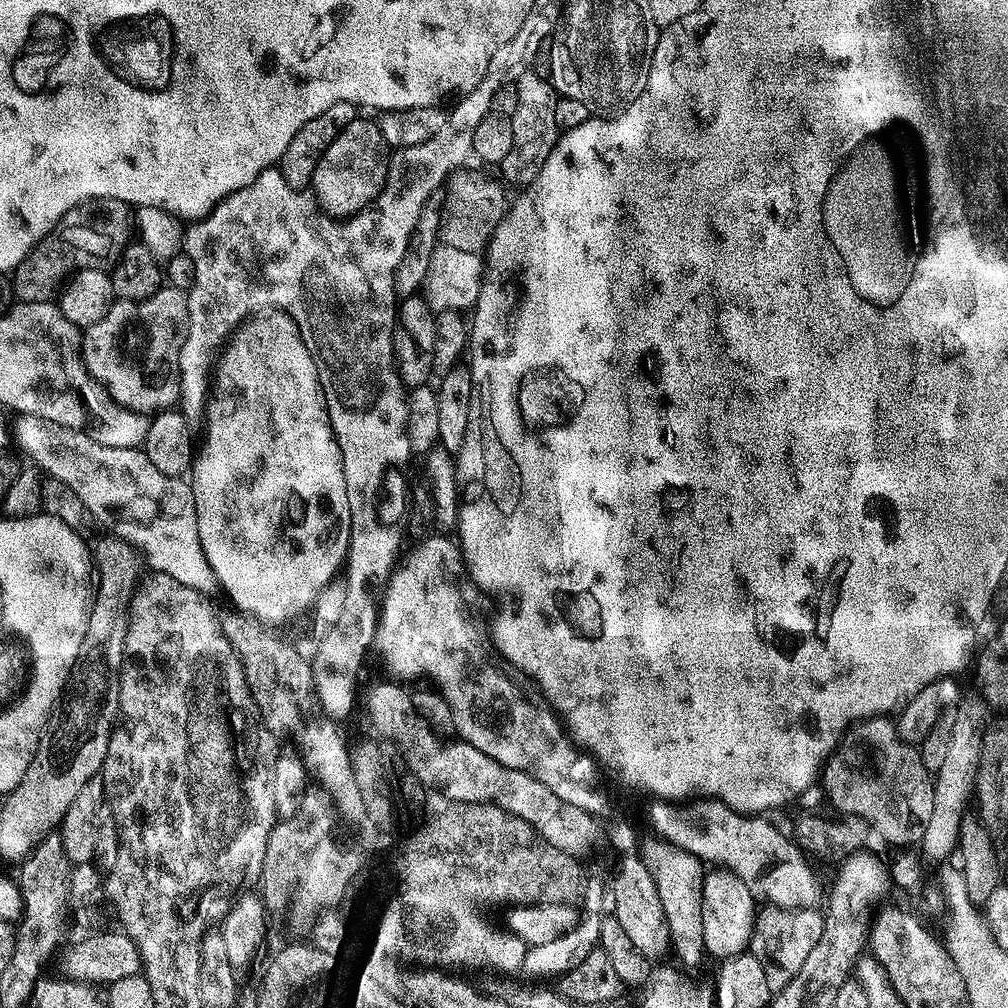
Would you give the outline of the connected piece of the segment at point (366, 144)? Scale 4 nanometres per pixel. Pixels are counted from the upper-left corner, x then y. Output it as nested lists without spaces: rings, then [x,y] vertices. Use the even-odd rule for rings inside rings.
[[[357,118],[350,122],[350,126],[330,142],[314,170],[310,192],[319,211],[327,217],[347,218],[368,207],[384,189],[389,155],[388,143],[382,138],[382,130],[375,119]]]

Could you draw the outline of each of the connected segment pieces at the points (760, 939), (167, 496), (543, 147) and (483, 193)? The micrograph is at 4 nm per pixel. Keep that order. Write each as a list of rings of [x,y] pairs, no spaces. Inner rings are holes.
[[[764,906],[756,913],[756,921],[752,927],[750,952],[759,956],[762,962],[762,974],[766,976],[766,986],[770,986],[773,994],[781,992],[798,974],[802,962],[806,962],[806,954],[814,950],[816,939],[824,929],[824,916],[819,911],[808,908],[773,908]]]
[[[17,415],[15,419],[14,444],[16,440],[17,446],[32,459],[29,461],[39,468],[45,477],[66,482],[66,486],[70,486],[70,490],[74,490],[74,494],[82,498],[82,506],[90,510],[93,521],[99,527],[101,524],[105,528],[105,533],[125,540],[129,546],[136,549],[143,563],[151,571],[166,574],[174,578],[174,582],[182,582],[182,586],[200,592],[203,596],[215,597],[215,592],[218,592],[216,575],[214,570],[210,570],[210,562],[206,562],[206,554],[198,538],[194,494],[181,477],[162,474],[162,470],[157,470],[140,448],[102,446],[90,439],[85,431],[58,426],[58,422],[50,422],[46,418]]]
[[[534,71],[523,72],[514,85],[517,105],[510,117],[514,130],[514,142],[510,154],[498,166],[498,172],[509,185],[520,184],[526,186],[542,170],[542,162],[550,158],[550,150],[558,139],[558,127],[552,121],[552,106],[554,103],[554,89],[545,77]]]
[[[472,166],[455,168],[447,176],[442,189],[444,217],[439,217],[438,220],[439,243],[454,246],[457,250],[466,250],[477,254],[485,251],[489,237],[492,236],[506,211],[505,185],[499,179],[496,180],[491,180],[490,177],[475,172]]]

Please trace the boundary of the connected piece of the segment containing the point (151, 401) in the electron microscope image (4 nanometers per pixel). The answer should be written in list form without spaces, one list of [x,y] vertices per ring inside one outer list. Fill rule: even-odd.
[[[161,286],[150,298],[145,300],[113,299],[110,310],[102,314],[94,326],[83,329],[82,355],[88,373],[112,396],[115,404],[122,405],[135,412],[154,414],[159,410],[168,410],[180,398],[180,371],[178,354],[182,342],[188,333],[188,294],[187,291],[171,286]]]

